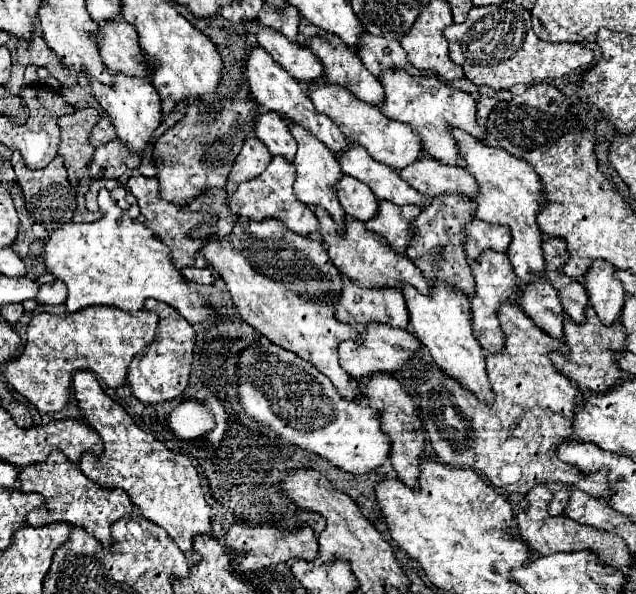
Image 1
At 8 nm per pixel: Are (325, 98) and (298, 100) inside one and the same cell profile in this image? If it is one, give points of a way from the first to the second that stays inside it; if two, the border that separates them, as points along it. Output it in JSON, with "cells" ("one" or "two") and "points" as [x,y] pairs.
{"cells":"two","points":[[306,84],[307,93],[310,100],[314,103],[314,108],[320,114],[325,114],[330,120],[333,120],[337,127],[346,135],[349,143]]}

